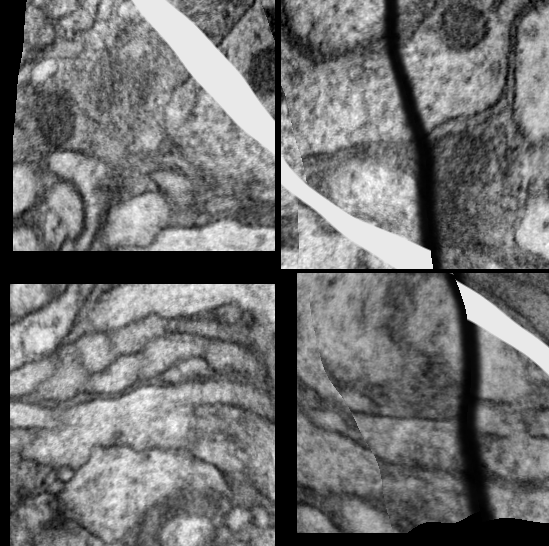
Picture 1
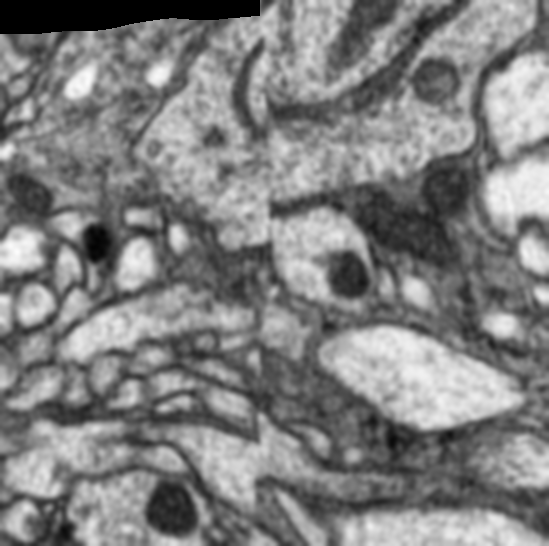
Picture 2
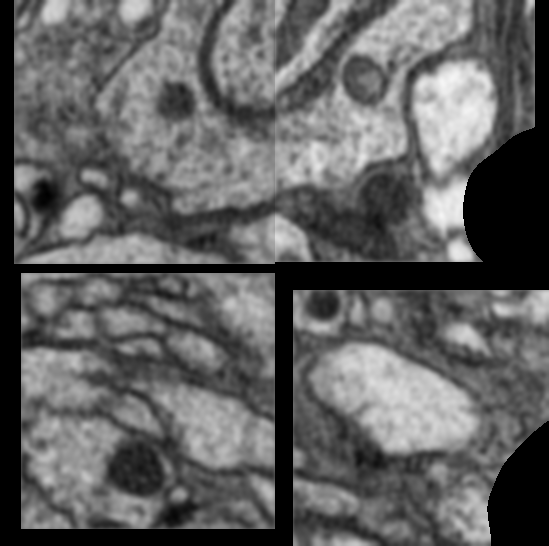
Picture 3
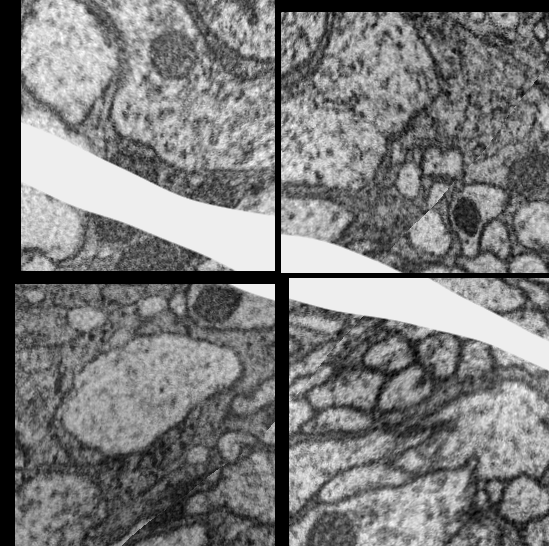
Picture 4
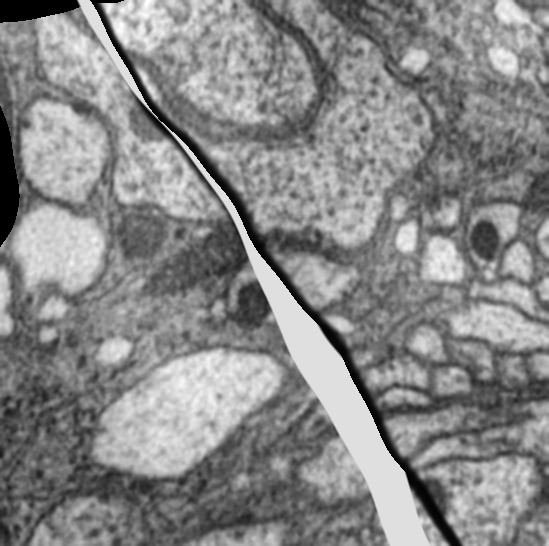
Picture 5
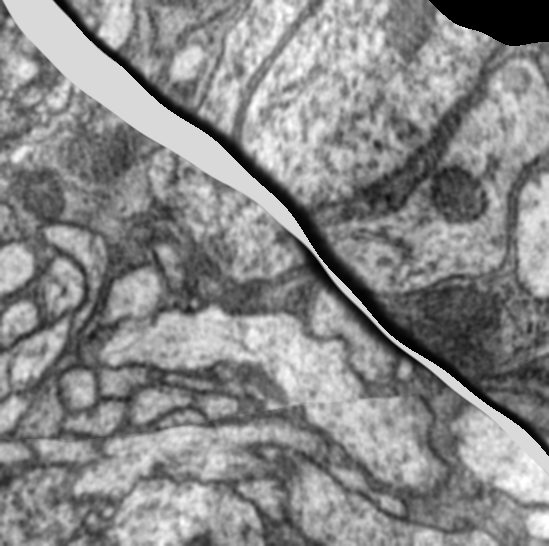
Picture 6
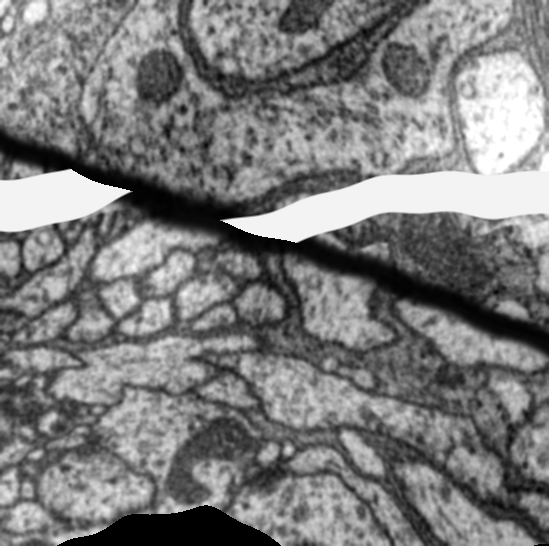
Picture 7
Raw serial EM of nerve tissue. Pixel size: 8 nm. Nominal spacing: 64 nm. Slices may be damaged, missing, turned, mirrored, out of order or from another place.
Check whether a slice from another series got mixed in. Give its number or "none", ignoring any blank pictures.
none

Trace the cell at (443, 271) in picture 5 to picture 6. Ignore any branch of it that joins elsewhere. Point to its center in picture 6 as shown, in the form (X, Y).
(136, 295)

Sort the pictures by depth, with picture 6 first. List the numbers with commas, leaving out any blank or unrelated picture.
6, 1, 7, 3, 2, 4, 5

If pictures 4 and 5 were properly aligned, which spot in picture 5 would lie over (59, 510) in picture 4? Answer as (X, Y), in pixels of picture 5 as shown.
(90, 531)

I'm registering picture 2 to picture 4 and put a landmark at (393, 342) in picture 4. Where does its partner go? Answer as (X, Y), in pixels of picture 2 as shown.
(156, 349)

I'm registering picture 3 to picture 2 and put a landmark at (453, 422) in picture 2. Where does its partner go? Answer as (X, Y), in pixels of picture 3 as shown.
(409, 449)

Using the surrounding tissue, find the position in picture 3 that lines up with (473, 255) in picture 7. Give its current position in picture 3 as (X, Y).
(392, 235)

